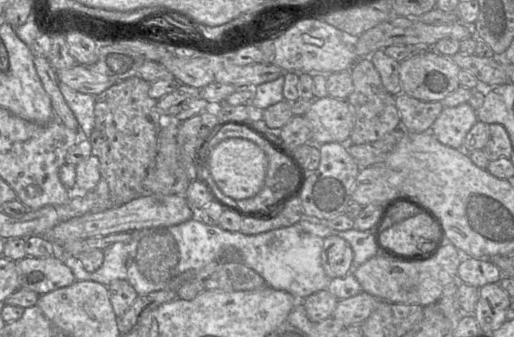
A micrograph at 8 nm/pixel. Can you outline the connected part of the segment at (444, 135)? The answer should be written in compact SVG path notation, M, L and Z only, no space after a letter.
M469 103L444 107L430 132L442 144L461 149L467 133L477 121L476 110Z

